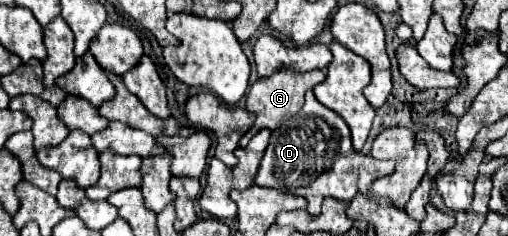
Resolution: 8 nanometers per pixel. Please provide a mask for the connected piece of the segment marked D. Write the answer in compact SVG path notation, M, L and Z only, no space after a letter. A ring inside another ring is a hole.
M307 91L303 109L285 125L273 131L269 147L259 165L255 185L271 187L289 195L307 199L307 213L319 215L325 197L351 201L357 193L369 195L375 179L393 173L393 163L377 161L371 155L353 151L347 123L327 107L323 107L313 91Z

